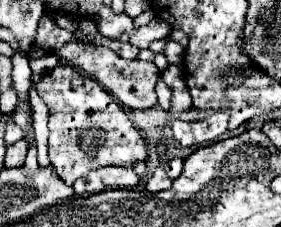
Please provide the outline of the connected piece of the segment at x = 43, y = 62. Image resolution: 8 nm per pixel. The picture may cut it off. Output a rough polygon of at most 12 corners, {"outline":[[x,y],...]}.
{"outline":[[51,53],[34,59],[27,58],[32,74],[52,70],[62,61]]}

